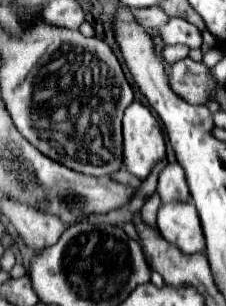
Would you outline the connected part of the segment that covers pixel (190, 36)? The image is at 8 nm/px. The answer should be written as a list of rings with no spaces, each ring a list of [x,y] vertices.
[[[170,17],[168,23],[164,23],[160,27],[160,35],[166,45],[182,43],[182,45],[188,45],[190,49],[200,49],[200,45],[202,45],[200,29],[180,17]]]

